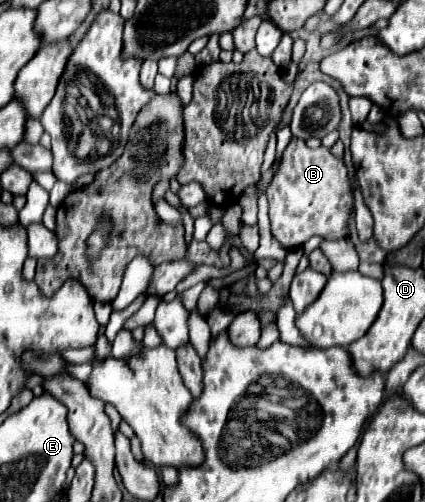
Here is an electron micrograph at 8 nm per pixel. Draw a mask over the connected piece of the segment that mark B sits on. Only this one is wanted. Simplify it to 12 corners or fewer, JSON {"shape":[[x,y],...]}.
{"shape":[[293,137],[267,189],[285,249],[349,237],[343,159]]}

